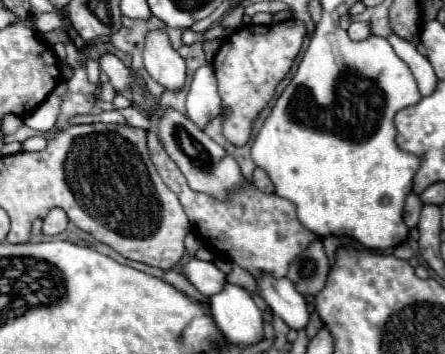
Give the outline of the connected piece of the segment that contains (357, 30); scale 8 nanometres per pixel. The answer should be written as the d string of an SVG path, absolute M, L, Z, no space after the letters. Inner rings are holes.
M351 22L347 32L349 32L351 40L365 40L365 38L371 36L371 30L369 30L367 22Z

